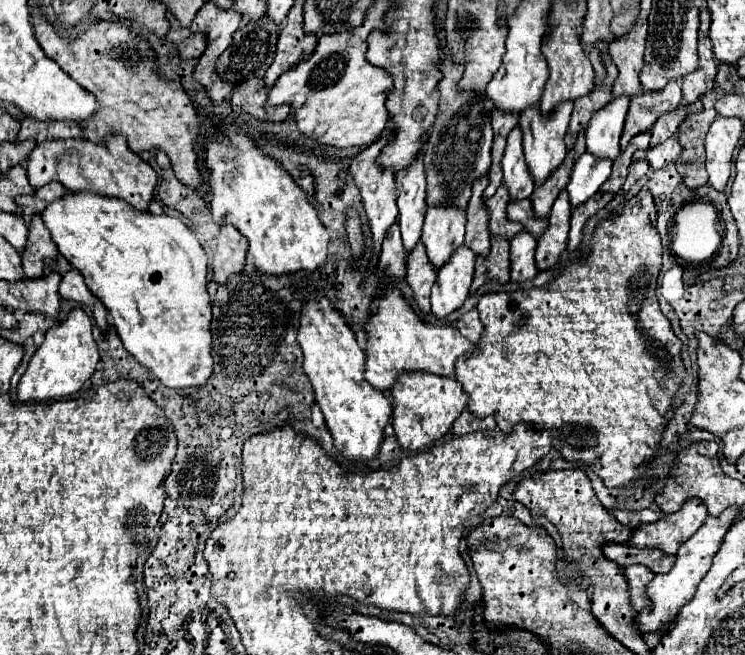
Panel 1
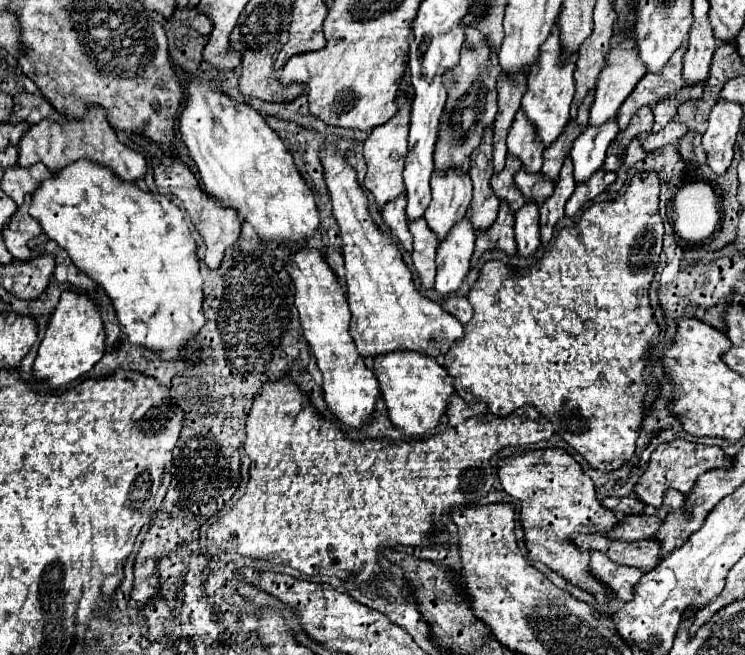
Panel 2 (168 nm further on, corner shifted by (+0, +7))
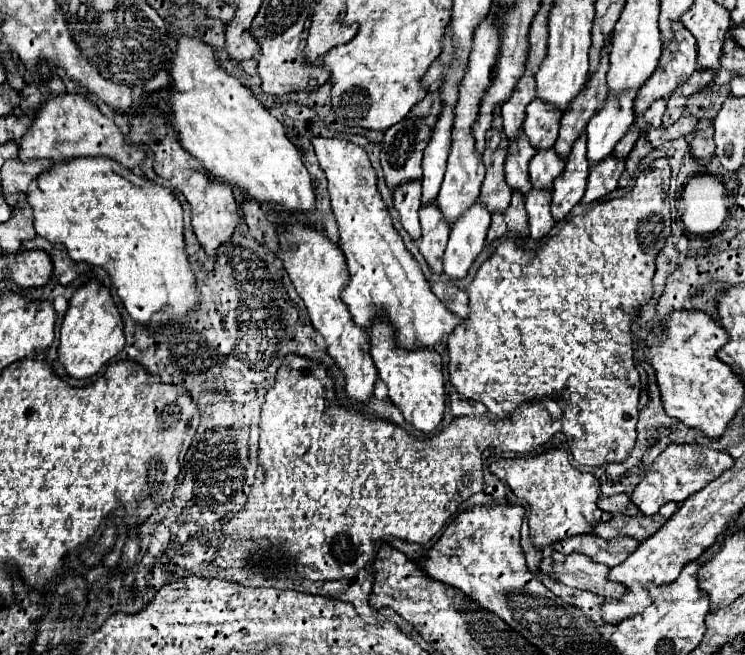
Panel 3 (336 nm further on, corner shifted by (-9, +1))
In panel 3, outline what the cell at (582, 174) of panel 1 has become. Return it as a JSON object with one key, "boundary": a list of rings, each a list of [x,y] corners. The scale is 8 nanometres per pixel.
{"boundary":[[[628,91],[622,95],[608,93],[608,101],[602,107],[602,111],[598,111],[590,119],[586,127],[586,135],[588,135],[586,157],[590,165],[598,165],[606,157],[610,157],[616,143],[628,133],[630,125],[634,123],[634,111],[632,111],[634,97],[636,91]]]}

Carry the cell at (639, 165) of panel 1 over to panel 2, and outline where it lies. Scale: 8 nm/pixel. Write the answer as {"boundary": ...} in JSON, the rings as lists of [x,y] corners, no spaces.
{"boundary":[[[633,139],[633,141],[631,141],[631,145],[629,145],[629,149],[627,149],[625,167],[629,169],[629,167],[633,167],[637,161],[641,161],[641,159],[645,159],[645,151],[641,149],[641,143],[639,143],[637,139]]]}

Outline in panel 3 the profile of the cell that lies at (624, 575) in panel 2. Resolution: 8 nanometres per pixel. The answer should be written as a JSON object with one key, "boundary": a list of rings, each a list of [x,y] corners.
{"boundary":[[[552,549],[552,557],[544,557],[544,573],[570,587],[586,589],[606,599],[618,599],[626,595],[626,587],[622,587],[622,583],[608,579],[610,569],[606,565],[594,563],[580,553],[562,555]]]}

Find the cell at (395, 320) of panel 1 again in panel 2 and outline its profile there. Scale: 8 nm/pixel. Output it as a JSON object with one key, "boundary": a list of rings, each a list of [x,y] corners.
{"boundary":[[[335,145],[319,149],[325,183],[333,203],[333,217],[343,239],[345,279],[351,307],[351,329],[361,357],[377,357],[383,353],[409,349],[429,357],[445,355],[447,349],[463,337],[463,325],[441,305],[423,297],[415,285],[409,267],[403,263],[397,243],[385,235],[369,215],[369,201],[357,183],[357,171],[337,151]]]}

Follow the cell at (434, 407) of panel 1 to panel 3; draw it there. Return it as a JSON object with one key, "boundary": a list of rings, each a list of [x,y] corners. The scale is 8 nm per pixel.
{"boundary":[[[386,321],[376,323],[370,331],[370,343],[372,343],[372,359],[378,369],[380,379],[388,385],[390,401],[402,411],[406,423],[410,423],[416,431],[430,433],[434,431],[446,411],[448,395],[444,389],[444,375],[442,375],[442,357],[432,349],[416,349],[406,351],[396,347],[394,333],[386,325]]]}

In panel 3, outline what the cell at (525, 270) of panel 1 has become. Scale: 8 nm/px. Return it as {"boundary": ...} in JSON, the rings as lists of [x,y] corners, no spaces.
{"boundary":[[[532,189],[526,195],[526,211],[528,211],[528,223],[530,223],[530,239],[540,241],[544,239],[550,229],[554,227],[554,219],[550,215],[550,201],[552,191],[548,189]]]}

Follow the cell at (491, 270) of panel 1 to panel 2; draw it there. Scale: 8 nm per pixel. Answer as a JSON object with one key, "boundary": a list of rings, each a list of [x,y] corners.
{"boundary":[[[501,201],[499,215],[497,215],[495,223],[487,231],[477,233],[477,243],[475,243],[475,253],[473,253],[471,265],[477,263],[477,259],[481,257],[483,251],[493,249],[493,247],[505,251],[507,255],[515,255],[517,245],[515,245],[513,223],[515,223],[515,219],[513,219],[513,213],[509,211],[509,205],[505,201]]]}

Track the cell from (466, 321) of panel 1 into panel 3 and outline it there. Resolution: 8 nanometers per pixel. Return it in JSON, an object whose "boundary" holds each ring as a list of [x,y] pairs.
{"boundary":[[[434,283],[432,285],[432,291],[434,295],[454,313],[458,315],[460,319],[468,319],[470,315],[470,307],[468,307],[468,293],[458,289],[458,287],[452,287],[452,285],[446,285],[446,283]]]}

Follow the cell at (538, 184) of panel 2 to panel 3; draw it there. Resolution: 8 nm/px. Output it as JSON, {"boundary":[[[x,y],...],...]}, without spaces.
{"boundary":[[[554,149],[536,151],[530,159],[530,181],[532,187],[538,189],[552,189],[552,183],[564,171],[564,159],[556,155]]]}

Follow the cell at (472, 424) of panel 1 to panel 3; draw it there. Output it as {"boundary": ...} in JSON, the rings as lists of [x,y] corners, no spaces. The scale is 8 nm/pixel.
{"boundary":[[[452,393],[452,395],[450,395],[450,413],[452,413],[454,417],[472,415],[472,413],[474,413],[474,403],[460,399],[458,393]]]}

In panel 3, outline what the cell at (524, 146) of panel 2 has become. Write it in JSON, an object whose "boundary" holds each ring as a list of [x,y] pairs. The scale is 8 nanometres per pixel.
{"boundary":[[[534,99],[526,107],[526,119],[522,131],[528,135],[528,141],[534,143],[534,147],[540,149],[552,149],[558,137],[560,127],[560,113],[558,109],[542,103],[542,99]]]}

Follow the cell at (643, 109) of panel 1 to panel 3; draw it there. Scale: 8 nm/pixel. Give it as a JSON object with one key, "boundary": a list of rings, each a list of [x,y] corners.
{"boundary":[[[674,23],[674,39],[662,49],[662,59],[654,75],[642,85],[634,99],[634,113],[642,117],[644,111],[658,99],[668,99],[676,87],[698,69],[696,65],[696,39],[682,25]]]}

